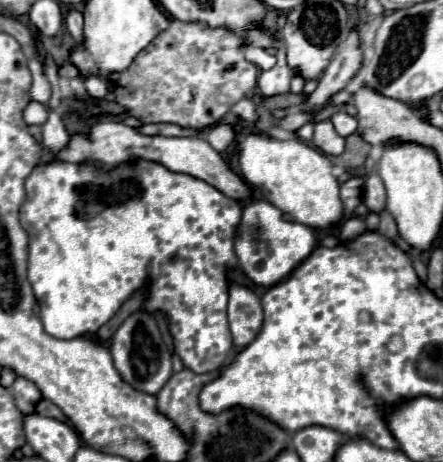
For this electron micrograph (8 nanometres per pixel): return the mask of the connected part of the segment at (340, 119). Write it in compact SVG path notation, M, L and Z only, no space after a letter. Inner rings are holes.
M345 112L333 114L333 116L331 116L331 124L333 124L333 128L337 130L337 134L343 136L343 138L349 136L349 134L353 134L353 132L357 130L357 120L351 118L351 116L345 114Z

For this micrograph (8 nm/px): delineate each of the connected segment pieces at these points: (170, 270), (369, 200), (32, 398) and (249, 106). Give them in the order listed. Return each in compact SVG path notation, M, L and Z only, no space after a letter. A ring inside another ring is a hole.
M141 158L111 170L87 162L39 164L27 178L25 190L27 200L19 210L19 220L29 234L29 282L39 304L39 318L51 336L69 340L95 334L133 292L145 290L147 298L141 310L149 314L161 312L169 318L169 332L185 368L203 374L225 364L233 348L227 324L227 272L237 266L233 250L233 240L241 222L241 204L237 200L227 198L205 180L171 172L163 164ZM87 250L89 270L73 258Z
M371 174L365 182L365 206L369 208L369 212L381 214L385 210L385 186L381 182L381 178L377 174Z
M17 376L15 382L11 384L11 392L15 396L15 402L17 402L17 408L21 410L23 416L29 416L29 414L35 414L35 404L39 400L43 400L41 396L41 390L27 378L21 378Z
M243 98L241 102L237 102L231 108L231 114L245 120L245 122L257 122L259 120L259 112L255 110L255 104L253 104L251 98Z

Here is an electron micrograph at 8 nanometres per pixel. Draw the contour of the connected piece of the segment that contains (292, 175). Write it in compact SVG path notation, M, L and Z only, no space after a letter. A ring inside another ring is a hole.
M245 134L239 144L239 170L243 180L261 190L263 196L277 206L285 218L301 222L313 230L331 228L343 218L343 202L339 198L339 182L331 174L333 164L319 150L299 140L279 140L269 134Z

